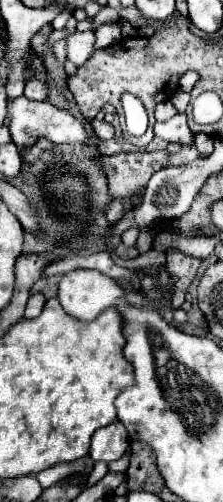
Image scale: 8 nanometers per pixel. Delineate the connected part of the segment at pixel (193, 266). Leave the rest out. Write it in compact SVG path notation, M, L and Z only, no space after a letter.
M169 250L167 252L167 270L175 278L175 286L177 286L175 294L173 294L173 308L175 310L183 306L185 290L189 288L191 280L195 278L199 264L201 264L201 260L185 256L185 254L177 252L177 250Z

